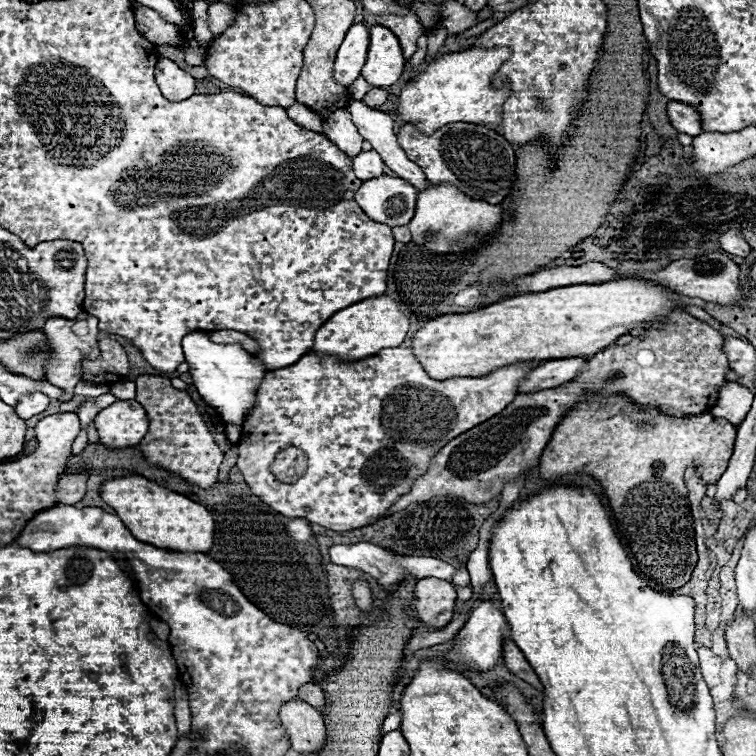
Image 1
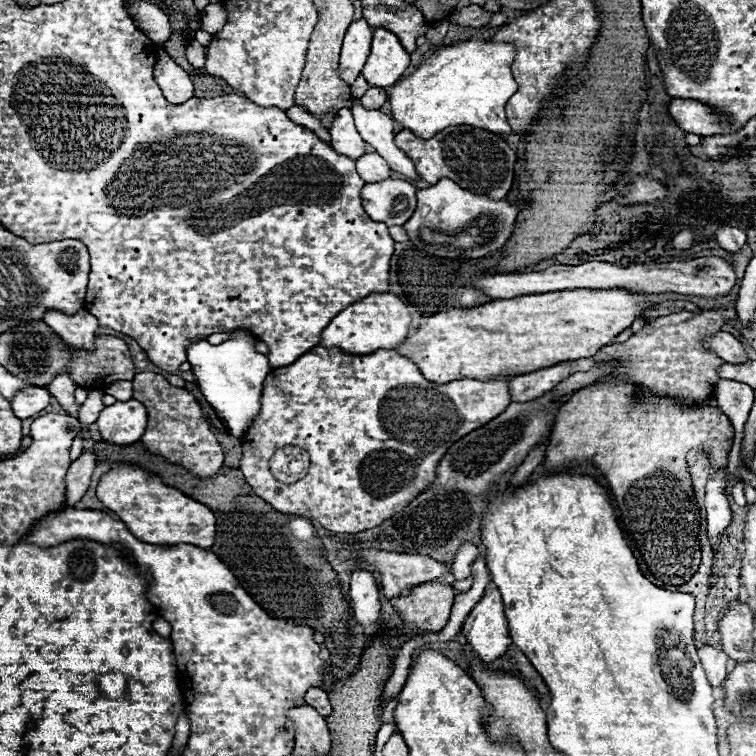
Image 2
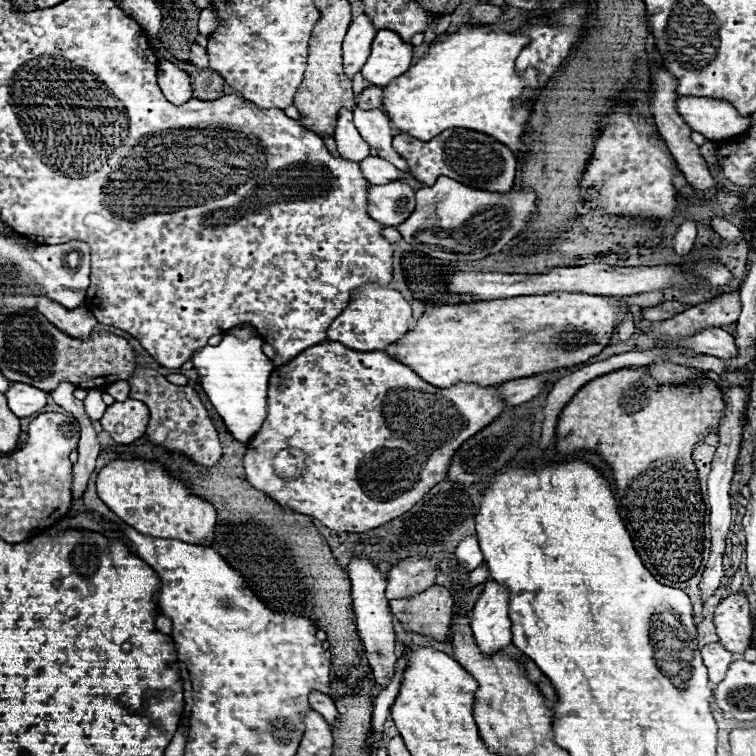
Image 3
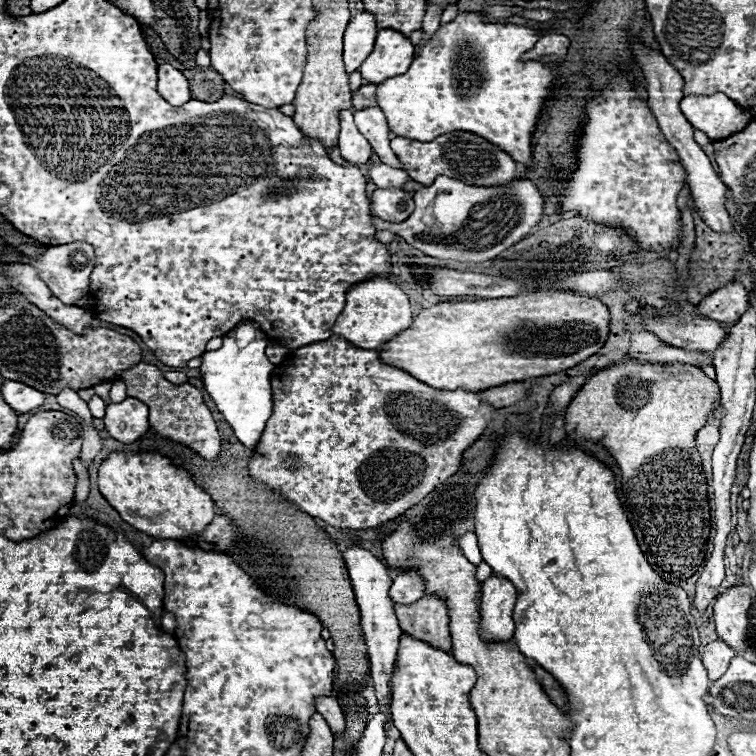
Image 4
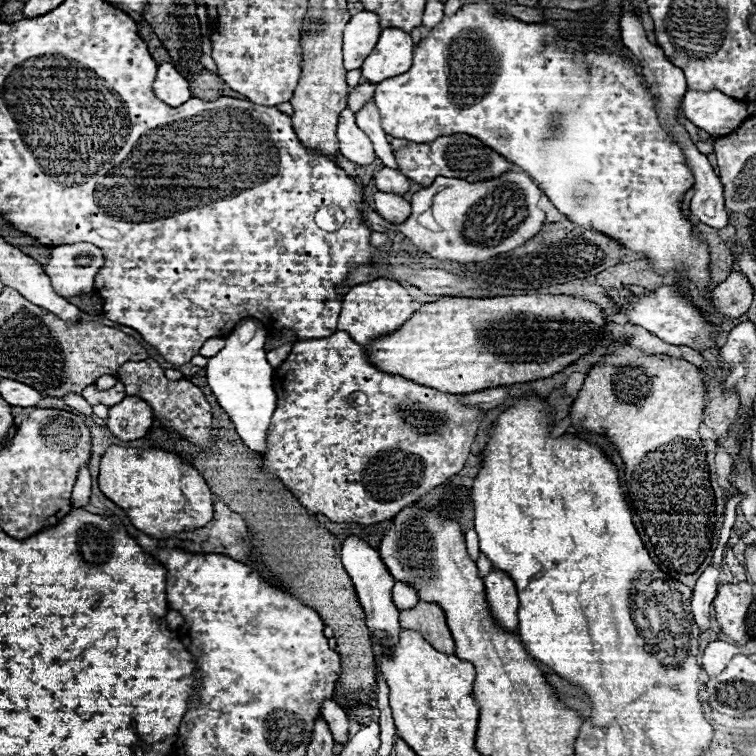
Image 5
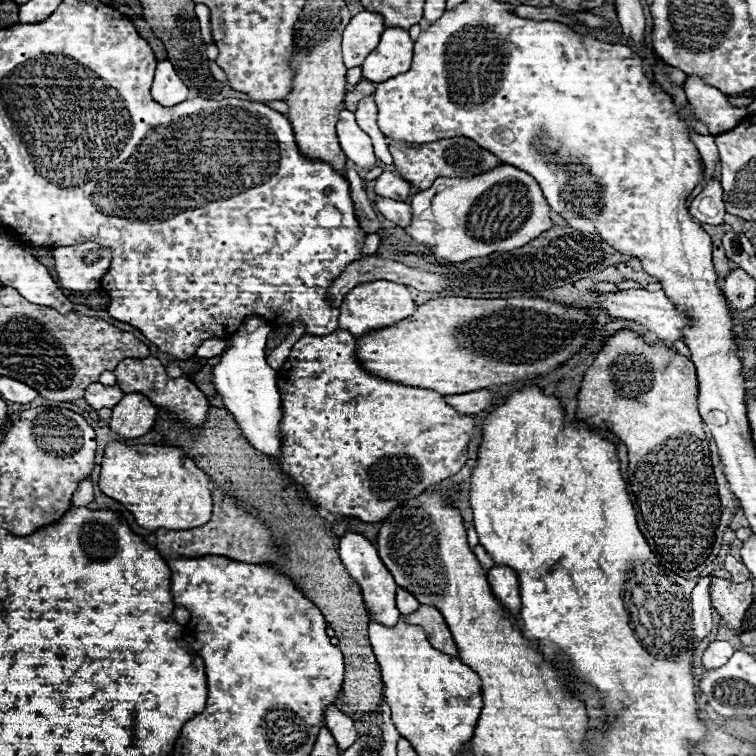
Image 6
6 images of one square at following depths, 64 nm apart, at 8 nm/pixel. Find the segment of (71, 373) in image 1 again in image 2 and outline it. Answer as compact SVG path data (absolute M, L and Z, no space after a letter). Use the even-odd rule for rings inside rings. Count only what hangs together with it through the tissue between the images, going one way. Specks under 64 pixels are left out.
M48 310L44 314L44 322L52 328L54 334L70 348L70 350L94 350L94 338L98 330L98 320L90 316L90 312L80 310L72 316ZM68 372L58 374L52 382L50 382L50 394L58 400L58 404L72 416L78 416L78 404L74 404L74 390L78 388L74 384L74 380L70 378Z

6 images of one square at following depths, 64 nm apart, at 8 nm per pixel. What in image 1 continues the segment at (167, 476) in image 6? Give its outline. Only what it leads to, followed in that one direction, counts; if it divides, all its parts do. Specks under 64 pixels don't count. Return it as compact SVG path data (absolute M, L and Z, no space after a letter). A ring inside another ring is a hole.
M128 474L124 478L108 480L102 484L102 500L116 510L126 528L140 540L158 548L176 552L208 552L212 546L214 520L212 514L198 502L188 500L168 488L162 488L144 476Z

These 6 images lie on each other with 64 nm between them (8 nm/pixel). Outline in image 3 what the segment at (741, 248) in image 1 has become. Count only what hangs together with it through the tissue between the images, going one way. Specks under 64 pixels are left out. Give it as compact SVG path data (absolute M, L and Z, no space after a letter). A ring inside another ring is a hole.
M718 216L712 218L712 226L720 234L720 238L726 240L728 244L736 244L738 240L742 240L742 232L734 224L730 224L726 218L718 218Z

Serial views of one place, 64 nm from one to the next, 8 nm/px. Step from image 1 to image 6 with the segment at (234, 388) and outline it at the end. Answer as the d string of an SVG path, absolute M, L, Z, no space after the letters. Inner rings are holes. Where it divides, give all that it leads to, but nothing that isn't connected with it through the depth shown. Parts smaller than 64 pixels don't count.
M264 320L260 322L260 326L252 334L244 334L242 330L236 332L230 338L230 348L226 352L222 352L220 362L212 366L212 384L214 384L216 392L222 396L226 410L234 414L234 420L236 420L238 428L242 430L242 434L246 436L246 440L250 442L250 446L258 448L260 452L266 452L266 454L278 454L280 452L280 440L278 440L280 394L276 388L276 370L266 364L266 354L264 354L268 332L270 332L270 326Z

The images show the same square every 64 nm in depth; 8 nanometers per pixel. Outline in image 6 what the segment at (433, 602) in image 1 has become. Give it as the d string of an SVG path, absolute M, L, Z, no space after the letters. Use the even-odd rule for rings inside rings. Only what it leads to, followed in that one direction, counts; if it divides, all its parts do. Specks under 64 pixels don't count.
M420 606L416 612L404 616L404 620L408 624L416 624L416 626L424 628L430 644L436 650L440 650L448 656L458 656L456 644L452 640L452 634L450 634L446 622L444 622L444 616L434 606Z

